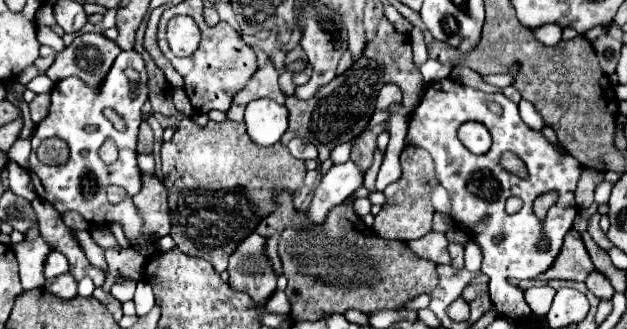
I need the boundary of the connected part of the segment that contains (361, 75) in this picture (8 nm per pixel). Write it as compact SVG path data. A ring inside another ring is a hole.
M383 18L379 24L375 40L371 40L365 46L361 60L353 62L353 66L343 76L337 76L331 84L323 86L315 94L315 98L311 98L307 102L297 100L295 96L287 96L285 106L289 110L289 128L281 136L279 142L283 146L287 146L291 138L305 136L315 146L323 146L321 158L323 158L323 162L329 160L329 152L337 144L351 140L353 136L357 136L365 128L365 124L369 122L369 118L375 110L375 98L379 94L379 88L387 82L397 84L401 88L401 92L405 92L405 108L409 112L415 110L415 104L419 104L423 90L427 86L419 68L411 60L409 38L405 34L399 34L389 24L389 20ZM327 98L329 98L329 104L327 104Z

